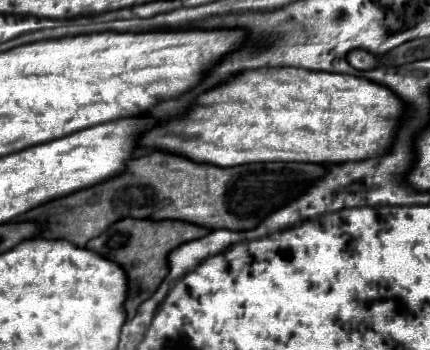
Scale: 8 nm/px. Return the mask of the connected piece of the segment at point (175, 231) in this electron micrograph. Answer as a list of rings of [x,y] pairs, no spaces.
[[[120,220],[118,224],[112,224],[102,236],[90,240],[90,244],[86,244],[88,250],[100,254],[102,258],[110,260],[110,262],[116,262],[122,266],[122,270],[126,272],[128,276],[128,298],[126,298],[126,304],[124,304],[124,310],[126,310],[126,320],[130,320],[138,306],[148,300],[156,288],[162,284],[162,280],[166,278],[168,274],[168,264],[166,264],[166,258],[168,254],[184,244],[184,242],[190,242],[190,240],[196,240],[196,238],[202,238],[206,236],[210,230],[202,228],[202,226],[196,226],[196,224],[188,224],[188,222],[178,222],[178,220],[162,220],[162,222],[152,222],[152,220]]]

